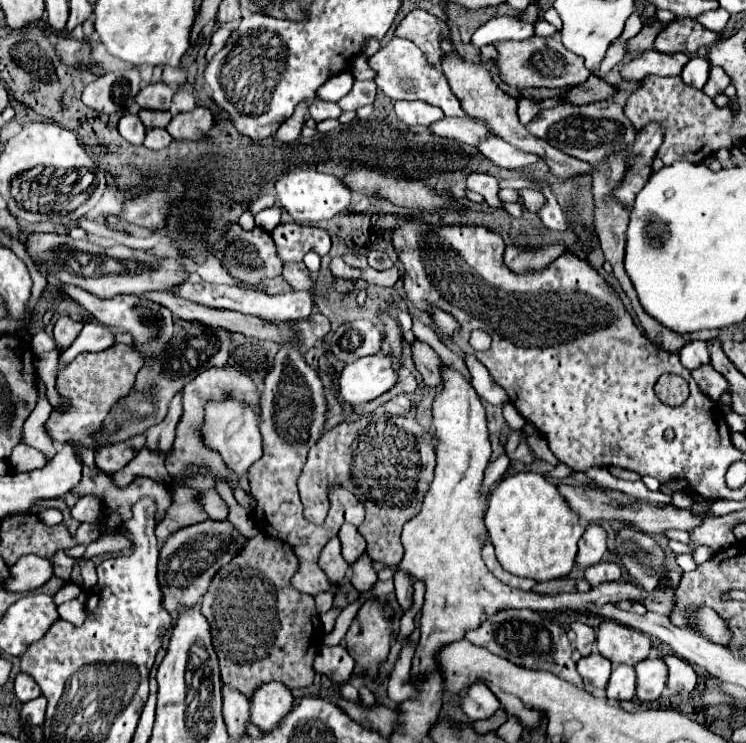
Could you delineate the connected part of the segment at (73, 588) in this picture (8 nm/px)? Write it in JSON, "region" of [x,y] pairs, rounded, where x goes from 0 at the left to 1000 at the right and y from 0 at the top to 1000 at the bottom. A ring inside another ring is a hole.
{"region":[[[97,783],[97,786],[88,786],[88,789],[83,789],[83,791],[78,794],[78,799],[72,802],[72,810],[75,810],[75,816],[80,816],[80,813],[97,808],[97,805],[105,805],[107,797],[110,797],[110,794],[107,794],[105,786],[99,786],[99,783]]]}

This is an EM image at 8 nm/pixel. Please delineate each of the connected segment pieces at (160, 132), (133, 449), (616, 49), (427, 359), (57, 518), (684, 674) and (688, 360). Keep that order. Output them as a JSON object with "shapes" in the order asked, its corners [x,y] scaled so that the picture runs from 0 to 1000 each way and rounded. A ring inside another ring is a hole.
{"shapes":[[[[204,172],[196,178],[196,188],[193,197],[201,202],[217,202],[231,191],[231,183],[220,175],[220,172]]],[[[185,584],[185,587],[177,587],[166,595],[139,600],[129,611],[129,627],[134,633],[139,633],[142,638],[153,638],[153,635],[164,633],[166,627],[172,627],[174,619],[185,614],[185,608],[193,603],[193,595],[196,595],[196,587]]],[[[826,59],[826,62],[818,62],[815,65],[815,70],[812,70],[812,81],[804,86],[804,94],[802,94],[802,102],[812,102],[815,100],[815,94],[820,92],[820,89],[826,89],[826,86],[831,86],[834,81],[836,81],[836,59]]],[[[558,458],[552,466],[552,479],[558,487],[558,495],[566,506],[568,520],[592,520],[592,485],[590,479],[568,460]]],[[[62,684],[62,686],[51,689],[51,697],[54,697],[59,705],[67,705],[67,708],[83,703],[83,692],[80,692],[80,686],[75,686],[75,684]]],[[[898,880],[898,883],[890,883],[890,891],[898,904],[895,926],[901,931],[928,931],[933,926],[933,904],[920,888]]],[[[930,458],[925,463],[920,463],[912,471],[912,485],[922,498],[933,498],[938,493],[952,490],[952,476],[949,476],[949,463],[941,458]]]]}

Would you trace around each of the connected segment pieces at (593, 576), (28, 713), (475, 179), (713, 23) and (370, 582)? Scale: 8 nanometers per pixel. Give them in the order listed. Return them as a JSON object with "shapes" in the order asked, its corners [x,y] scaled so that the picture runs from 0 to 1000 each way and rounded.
{"shapes":[[[[804,756],[791,764],[786,764],[786,781],[794,791],[810,786],[810,783],[826,783],[831,781],[831,764],[826,756]]],[[[54,937],[54,939],[46,939],[46,942],[35,945],[35,948],[29,950],[27,964],[29,964],[32,969],[38,969],[40,974],[56,977],[56,972],[59,972],[59,956],[62,956],[62,939]]],[[[633,231],[625,242],[627,256],[635,256],[641,261],[646,261],[654,269],[657,280],[673,280],[673,269],[668,266],[668,242],[657,234],[646,234],[646,231]]],[[[962,11],[962,13],[954,13],[954,16],[946,16],[941,22],[933,24],[941,35],[957,40],[957,43],[968,43],[979,27],[979,19],[971,13],[971,11]]],[[[488,746],[483,754],[472,759],[472,786],[483,797],[496,794],[504,783],[504,767],[496,762],[496,756],[499,754],[493,751],[493,746]]]]}

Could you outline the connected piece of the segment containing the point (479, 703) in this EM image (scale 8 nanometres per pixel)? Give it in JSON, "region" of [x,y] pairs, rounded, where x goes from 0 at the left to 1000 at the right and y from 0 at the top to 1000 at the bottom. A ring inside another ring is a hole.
{"region":[[[638,918],[638,923],[630,923],[627,934],[619,942],[619,956],[627,961],[633,972],[662,964],[668,953],[670,953],[670,945],[646,918]]]}

